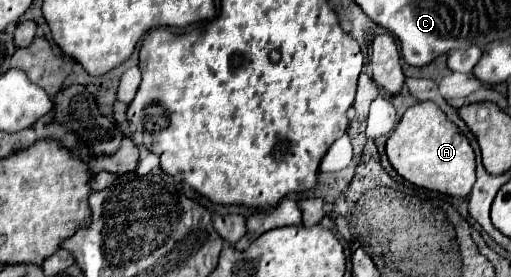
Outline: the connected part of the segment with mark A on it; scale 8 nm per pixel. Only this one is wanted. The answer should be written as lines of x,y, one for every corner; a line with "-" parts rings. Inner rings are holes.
417,102
405,110
387,140
387,158
407,182
447,196
465,198
475,184
475,154
469,140
433,102

